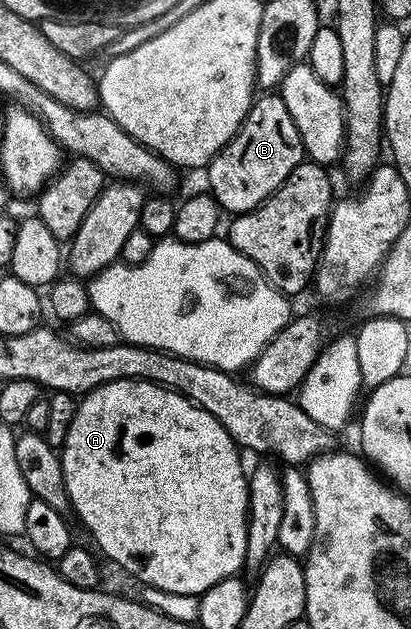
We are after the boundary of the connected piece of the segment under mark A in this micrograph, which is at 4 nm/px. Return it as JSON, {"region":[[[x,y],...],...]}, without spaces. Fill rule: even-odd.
{"region":[[[115,381],[102,387],[92,389],[79,398],[74,415],[74,423],[70,423],[70,431],[66,431],[66,439],[60,453],[62,471],[66,479],[68,504],[71,512],[80,516],[82,524],[88,528],[90,536],[96,540],[95,548],[105,553],[120,569],[125,569],[132,577],[137,577],[141,586],[149,585],[158,591],[174,592],[177,595],[188,595],[199,598],[214,583],[227,577],[235,577],[245,568],[246,539],[248,525],[248,478],[246,465],[240,462],[241,450],[235,441],[202,407],[198,407],[188,397],[175,393],[164,385],[155,385],[149,381]]]}

